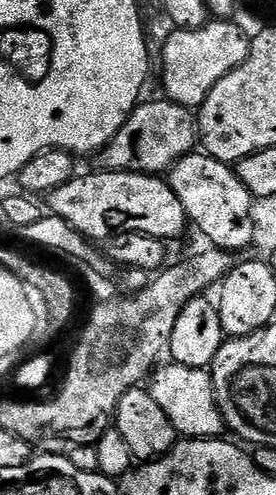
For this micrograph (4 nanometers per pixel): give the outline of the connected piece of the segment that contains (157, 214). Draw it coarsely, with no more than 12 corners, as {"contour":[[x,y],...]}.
{"contour":[[80,173],[50,213],[84,238],[172,240],[185,208],[153,174]]}

